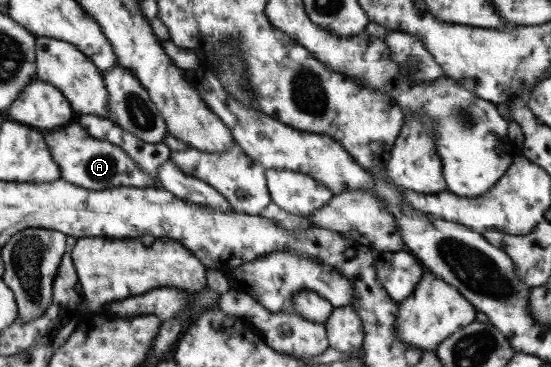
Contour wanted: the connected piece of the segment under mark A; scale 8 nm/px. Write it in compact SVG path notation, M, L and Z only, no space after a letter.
M76 121L48 131L44 140L52 161L58 167L60 179L69 184L94 191L113 187L148 188L154 184L119 146L92 138Z

